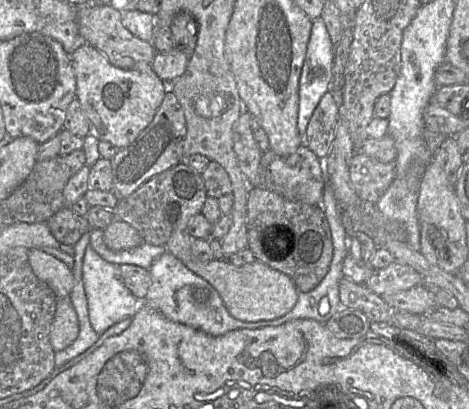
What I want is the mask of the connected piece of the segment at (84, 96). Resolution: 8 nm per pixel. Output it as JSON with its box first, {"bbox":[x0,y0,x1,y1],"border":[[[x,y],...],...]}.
{"bbox":[70,42,169,149],"border":[[[87,42],[70,54],[70,57],[76,78],[76,97],[92,125],[93,133],[96,134],[99,140],[109,141],[118,149],[127,147],[152,121],[169,84],[156,75],[151,64],[140,63],[134,66],[133,69],[116,67],[98,49]]]}

